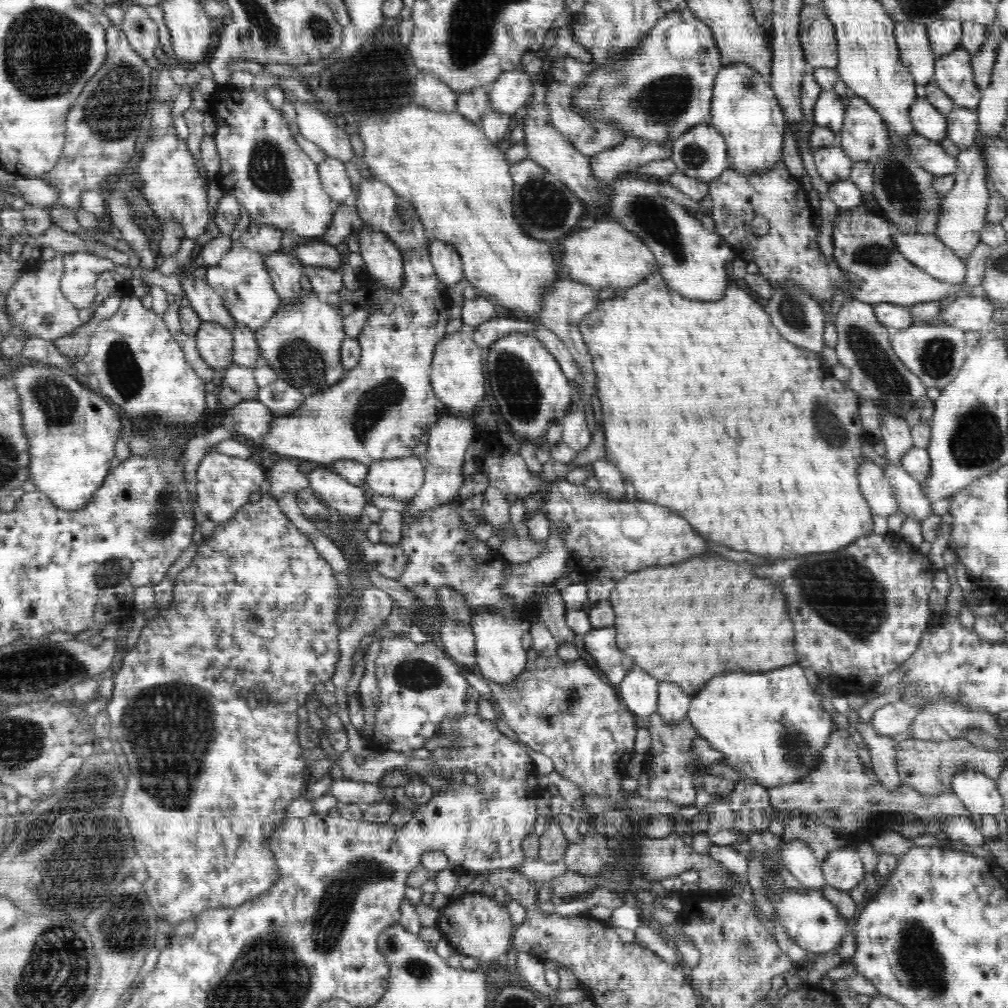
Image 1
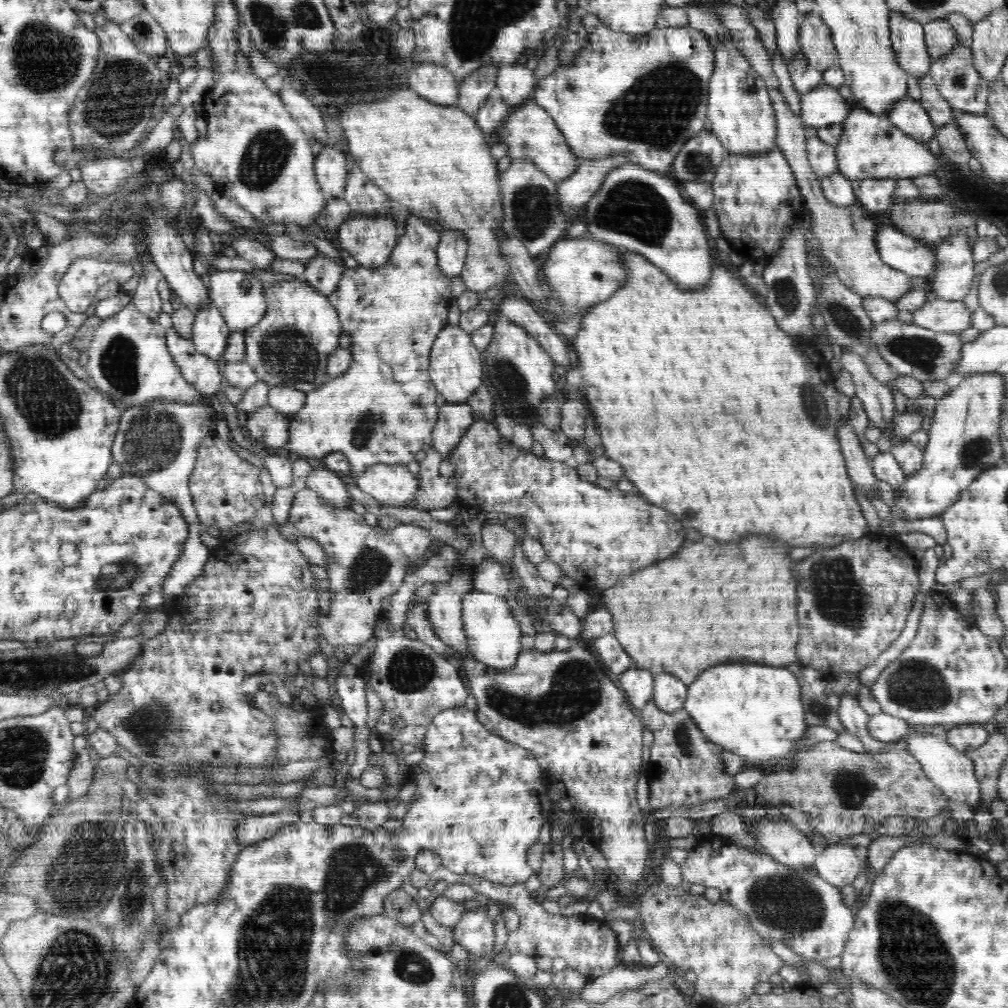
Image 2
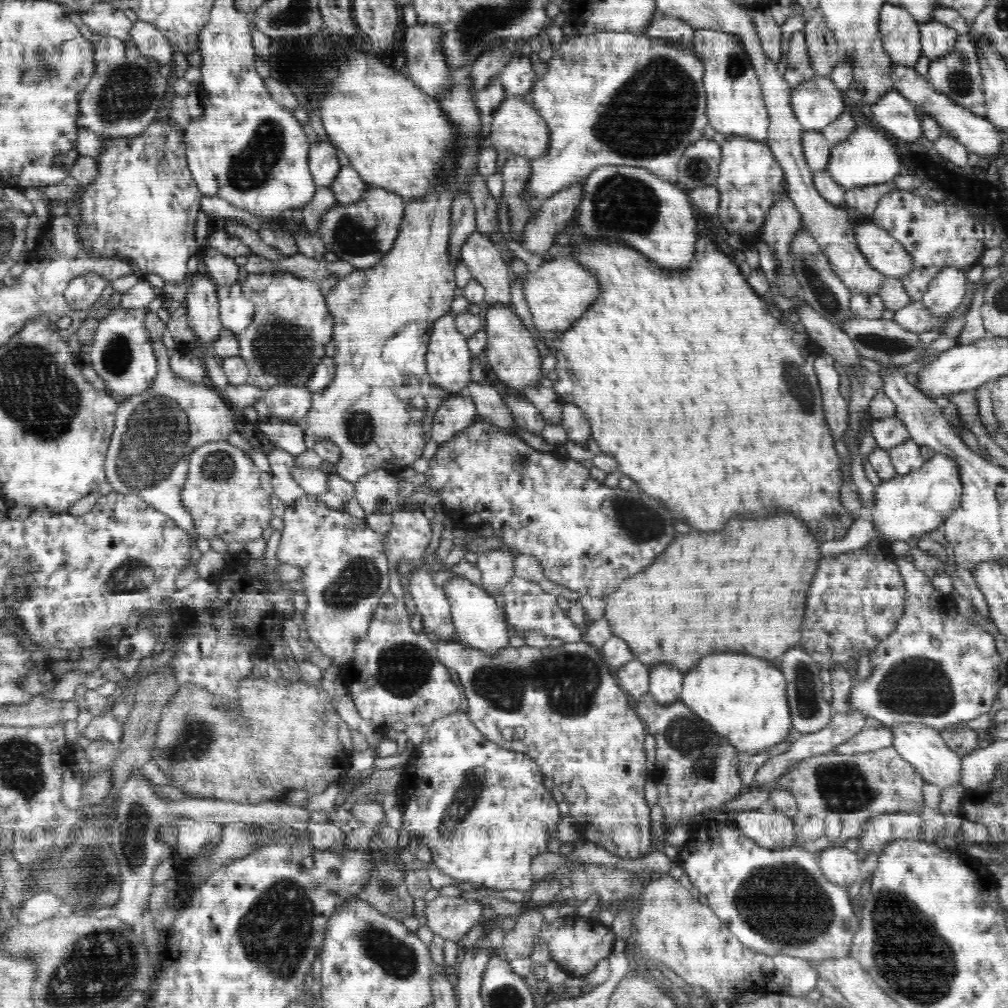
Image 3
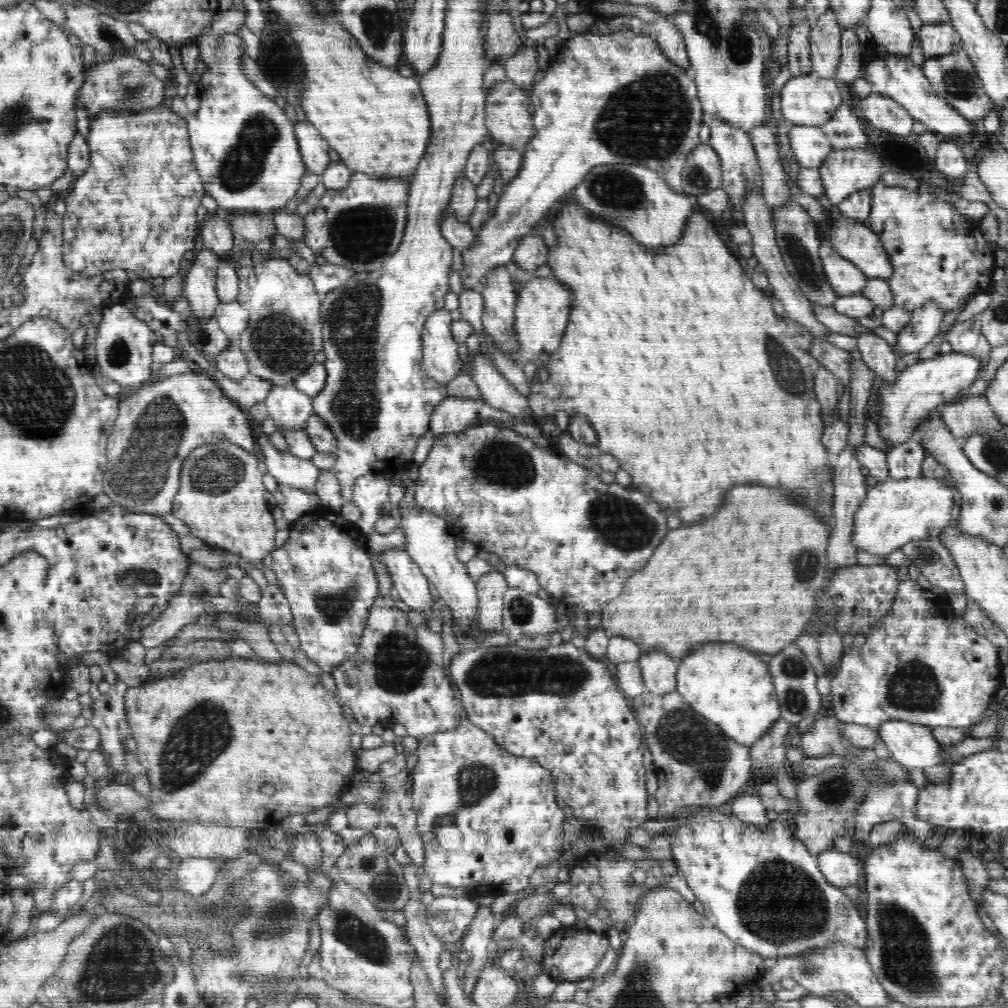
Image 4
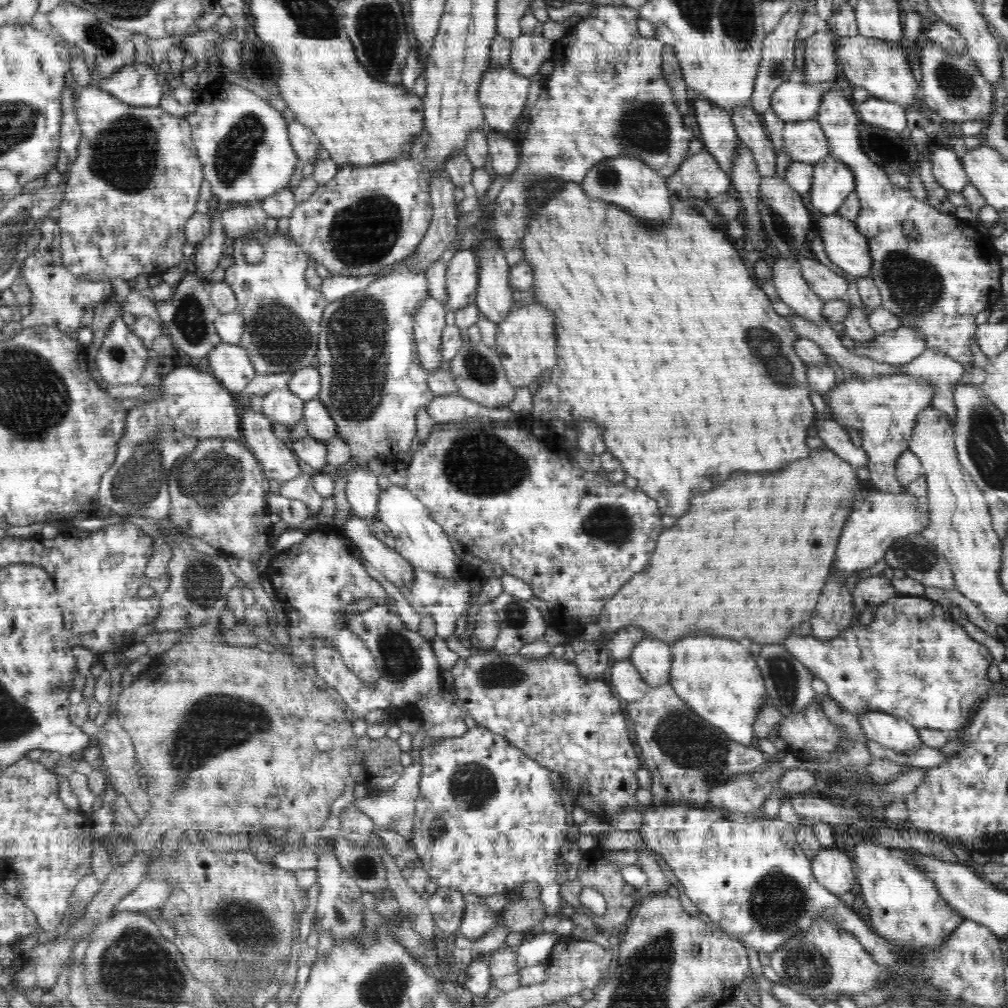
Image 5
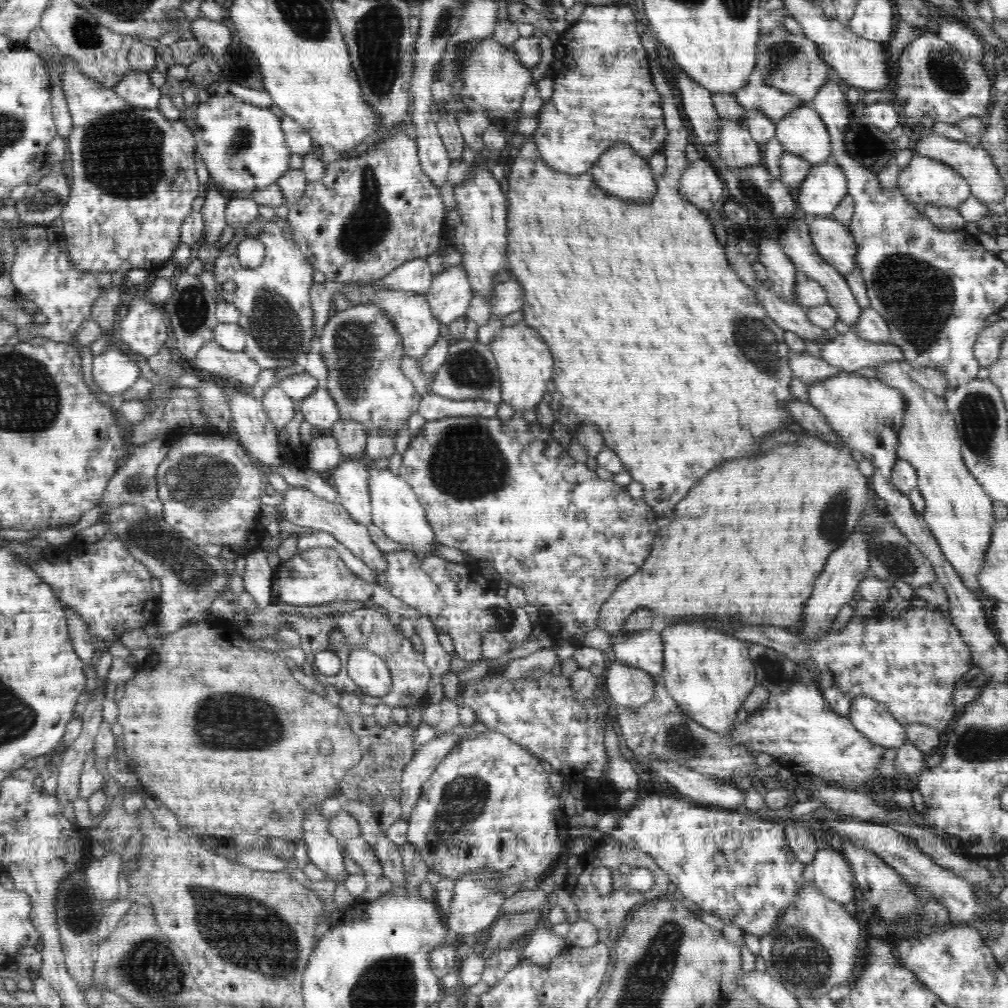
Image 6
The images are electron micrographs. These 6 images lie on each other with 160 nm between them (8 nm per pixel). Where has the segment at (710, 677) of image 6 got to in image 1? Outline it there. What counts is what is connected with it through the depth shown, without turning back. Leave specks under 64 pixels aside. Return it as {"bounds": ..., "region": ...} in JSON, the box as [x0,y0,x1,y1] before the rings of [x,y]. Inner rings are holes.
{"bounds":[687,663,833,789],"region":[[[794,663],[772,672],[722,672],[691,697],[687,719],[700,737],[724,755],[722,762],[736,769],[741,778],[752,779],[766,789],[807,778],[821,764],[821,752],[833,733],[833,717],[814,695],[803,670]]]}

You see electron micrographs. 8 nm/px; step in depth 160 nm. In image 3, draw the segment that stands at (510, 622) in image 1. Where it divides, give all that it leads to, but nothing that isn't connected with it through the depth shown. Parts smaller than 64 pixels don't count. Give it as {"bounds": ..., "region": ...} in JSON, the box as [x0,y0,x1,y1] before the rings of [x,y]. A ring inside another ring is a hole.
{"bounds":[443,577,513,654],"region":[[[464,577],[446,582],[443,588],[448,596],[451,617],[455,626],[455,637],[452,638],[454,642],[463,643],[487,654],[498,654],[509,645],[509,637],[513,634],[508,632],[509,624],[505,620],[504,611],[498,607],[496,600],[490,594]]]}

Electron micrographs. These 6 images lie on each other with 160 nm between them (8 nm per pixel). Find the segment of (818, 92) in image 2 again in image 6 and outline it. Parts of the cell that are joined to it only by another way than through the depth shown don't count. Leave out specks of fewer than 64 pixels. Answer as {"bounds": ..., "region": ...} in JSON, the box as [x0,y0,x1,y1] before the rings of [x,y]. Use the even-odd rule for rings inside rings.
{"bounds":[733,70,806,124],"region":[[[756,70],[750,74],[748,84],[736,91],[733,98],[746,114],[752,110],[760,111],[770,117],[774,124],[796,108],[806,105],[794,95],[764,84],[762,75]]]}

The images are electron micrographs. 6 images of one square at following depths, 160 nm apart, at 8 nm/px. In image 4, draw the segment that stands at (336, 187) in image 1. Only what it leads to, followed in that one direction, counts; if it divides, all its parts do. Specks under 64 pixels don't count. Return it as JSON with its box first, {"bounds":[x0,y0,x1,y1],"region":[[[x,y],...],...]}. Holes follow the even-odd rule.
{"bounds":[295,121,332,177],"region":[[[307,121],[295,123],[295,137],[307,171],[321,177],[332,163],[328,157],[331,148],[327,140]]]}

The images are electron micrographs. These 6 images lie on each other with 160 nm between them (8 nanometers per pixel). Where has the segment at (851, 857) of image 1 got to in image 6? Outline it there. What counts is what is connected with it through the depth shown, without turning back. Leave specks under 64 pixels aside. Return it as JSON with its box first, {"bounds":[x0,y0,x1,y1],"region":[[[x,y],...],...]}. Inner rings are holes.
{"bounds":[809,848,856,903],"region":[[[832,848],[816,851],[809,871],[814,884],[829,899],[837,903],[853,902],[856,881],[846,857]]]}

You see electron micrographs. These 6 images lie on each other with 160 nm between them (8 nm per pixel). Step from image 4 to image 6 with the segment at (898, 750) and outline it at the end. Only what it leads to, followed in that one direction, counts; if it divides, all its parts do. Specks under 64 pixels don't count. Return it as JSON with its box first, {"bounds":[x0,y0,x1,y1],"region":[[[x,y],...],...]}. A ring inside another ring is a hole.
{"bounds":[847,696,907,748],"region":[[[867,696],[851,700],[847,716],[860,732],[873,744],[881,747],[898,748],[907,738],[905,725],[892,716],[885,704]]]}

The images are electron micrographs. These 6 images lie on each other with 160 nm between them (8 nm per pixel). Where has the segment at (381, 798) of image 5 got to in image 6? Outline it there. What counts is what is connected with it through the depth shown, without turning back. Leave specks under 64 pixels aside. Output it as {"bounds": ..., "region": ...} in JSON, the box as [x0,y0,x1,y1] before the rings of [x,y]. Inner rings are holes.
{"bounds":[401,734,466,820],"region":[[[439,734],[428,742],[421,744],[412,757],[412,760],[404,767],[401,776],[401,816],[408,820],[412,816],[418,799],[422,794],[422,785],[430,778],[444,758],[466,736],[459,737],[455,734]]]}

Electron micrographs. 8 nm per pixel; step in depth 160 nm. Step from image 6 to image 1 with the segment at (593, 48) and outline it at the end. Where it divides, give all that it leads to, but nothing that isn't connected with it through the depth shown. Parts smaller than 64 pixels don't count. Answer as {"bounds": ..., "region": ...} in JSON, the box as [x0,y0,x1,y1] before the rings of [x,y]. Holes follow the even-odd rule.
{"bounds":[572,8,722,144],"region":[[[689,8],[668,12],[648,32],[640,48],[632,54],[612,56],[604,68],[592,72],[586,78],[586,86],[572,96],[572,107],[576,115],[610,121],[624,139],[639,138],[642,142],[664,144],[680,138],[698,124],[706,124],[706,118],[711,114],[714,82],[722,68],[721,53],[716,47],[711,28],[698,20]]]}

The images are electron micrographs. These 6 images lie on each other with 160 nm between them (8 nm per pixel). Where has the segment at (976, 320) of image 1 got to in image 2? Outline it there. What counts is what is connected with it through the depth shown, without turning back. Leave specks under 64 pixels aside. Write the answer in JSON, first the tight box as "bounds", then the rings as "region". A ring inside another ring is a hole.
{"bounds":[912,298,972,332],"region":[[[930,298],[912,313],[914,325],[936,332],[957,332],[972,327],[972,312],[962,301]]]}

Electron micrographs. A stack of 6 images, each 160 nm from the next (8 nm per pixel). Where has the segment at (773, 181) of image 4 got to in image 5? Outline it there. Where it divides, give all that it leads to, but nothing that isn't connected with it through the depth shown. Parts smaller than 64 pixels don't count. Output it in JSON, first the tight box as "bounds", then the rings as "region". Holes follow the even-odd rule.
{"bounds":[730,108,777,178],"region":[[[740,108],[730,114],[732,114],[731,121],[739,139],[752,151],[756,159],[759,174],[763,178],[776,176],[777,155],[760,116],[750,108]]]}

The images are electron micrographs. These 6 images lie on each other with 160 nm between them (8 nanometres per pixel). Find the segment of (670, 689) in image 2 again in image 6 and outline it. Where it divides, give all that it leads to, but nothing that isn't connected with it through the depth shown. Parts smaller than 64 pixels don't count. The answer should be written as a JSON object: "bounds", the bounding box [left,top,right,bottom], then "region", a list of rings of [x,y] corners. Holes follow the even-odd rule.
{"bounds":[612,629,664,679],"region":[[[648,629],[635,633],[616,632],[612,637],[616,661],[657,679],[664,669],[664,645],[660,633]]]}

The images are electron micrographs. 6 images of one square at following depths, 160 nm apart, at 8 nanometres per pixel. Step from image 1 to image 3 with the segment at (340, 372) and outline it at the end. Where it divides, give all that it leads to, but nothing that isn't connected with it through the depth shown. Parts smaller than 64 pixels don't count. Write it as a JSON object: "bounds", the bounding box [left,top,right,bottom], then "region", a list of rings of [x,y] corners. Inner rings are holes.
{"bounds":[238,272,334,390],"region":[[[271,272],[271,273],[260,273],[260,274],[249,274],[246,279],[240,282],[241,288],[243,289],[244,296],[247,296],[254,304],[255,311],[251,326],[244,330],[242,333],[238,334],[239,340],[239,356],[246,361],[246,366],[249,370],[249,379],[248,383],[254,384],[260,387],[262,390],[268,390],[269,388],[275,387],[280,383],[285,384],[286,386],[305,386],[308,382],[308,379],[312,376],[312,373],[315,371],[315,366],[326,357],[324,351],[324,346],[333,339],[334,332],[334,319],[331,315],[331,312],[328,310],[326,301],[325,301],[325,291],[322,290],[319,283],[314,282],[313,280],[305,279],[304,277],[298,277],[285,272]]]}

